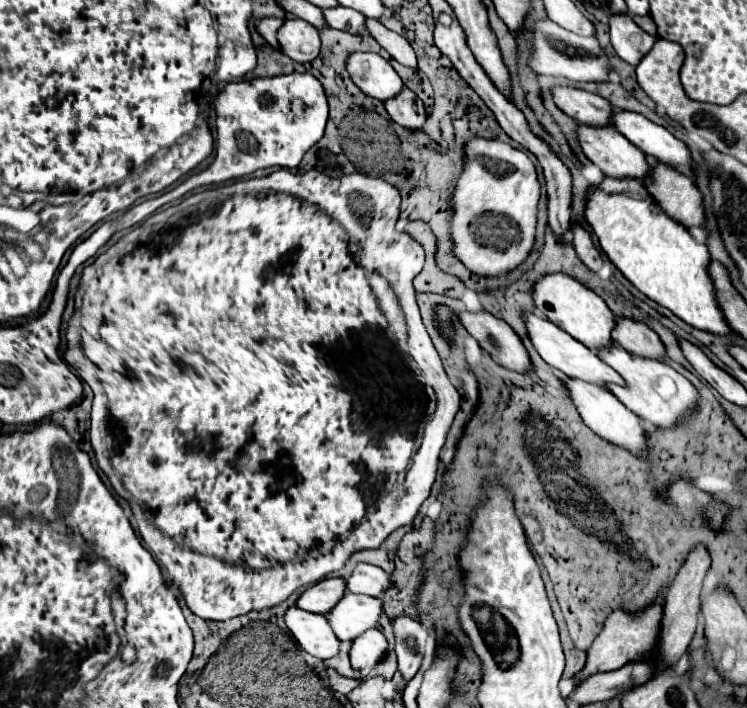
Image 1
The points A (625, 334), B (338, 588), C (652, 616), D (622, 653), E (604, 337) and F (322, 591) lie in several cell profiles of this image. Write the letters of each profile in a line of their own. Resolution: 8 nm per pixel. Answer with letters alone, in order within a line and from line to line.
A
B F
C D
E

